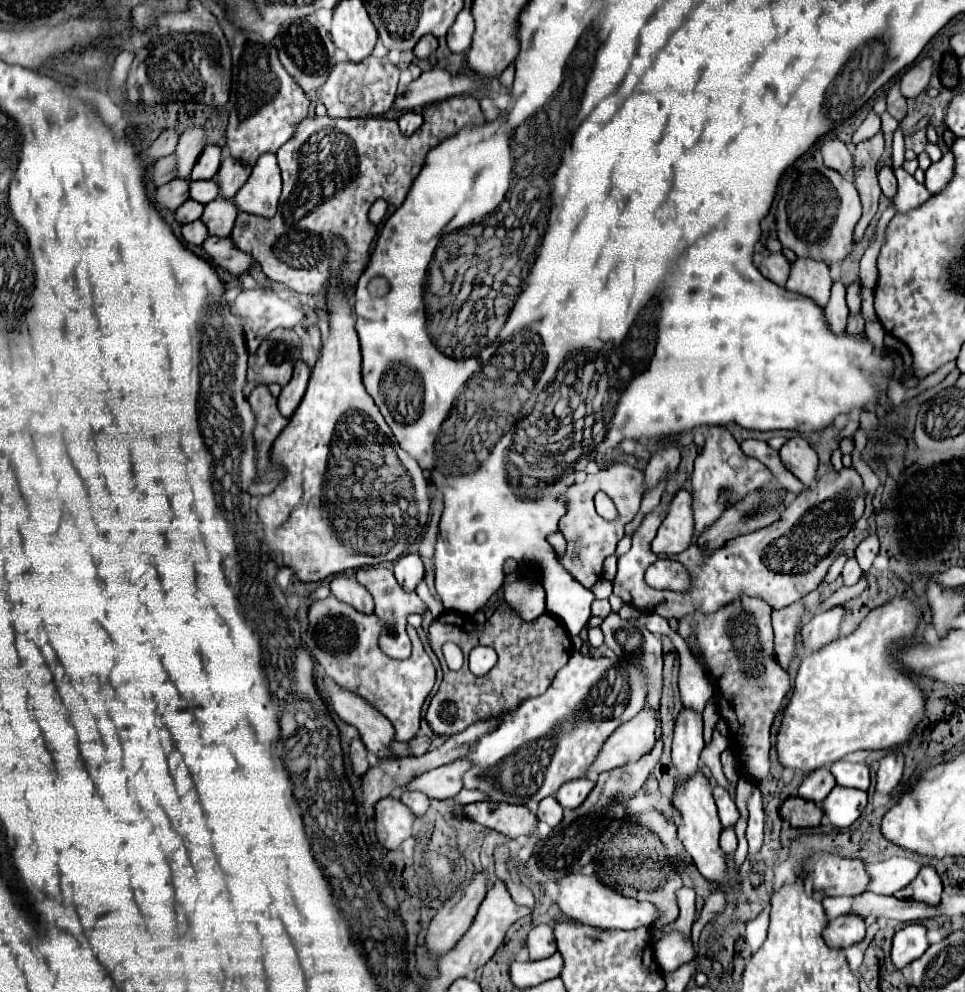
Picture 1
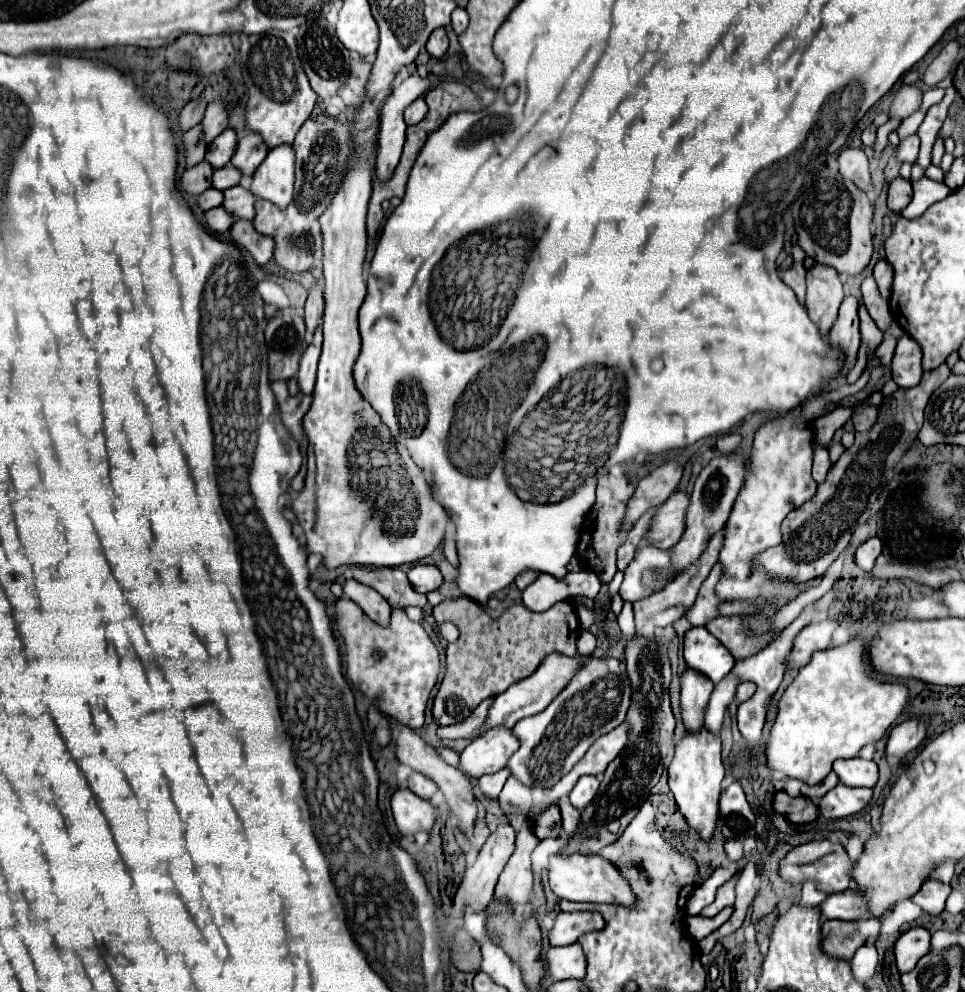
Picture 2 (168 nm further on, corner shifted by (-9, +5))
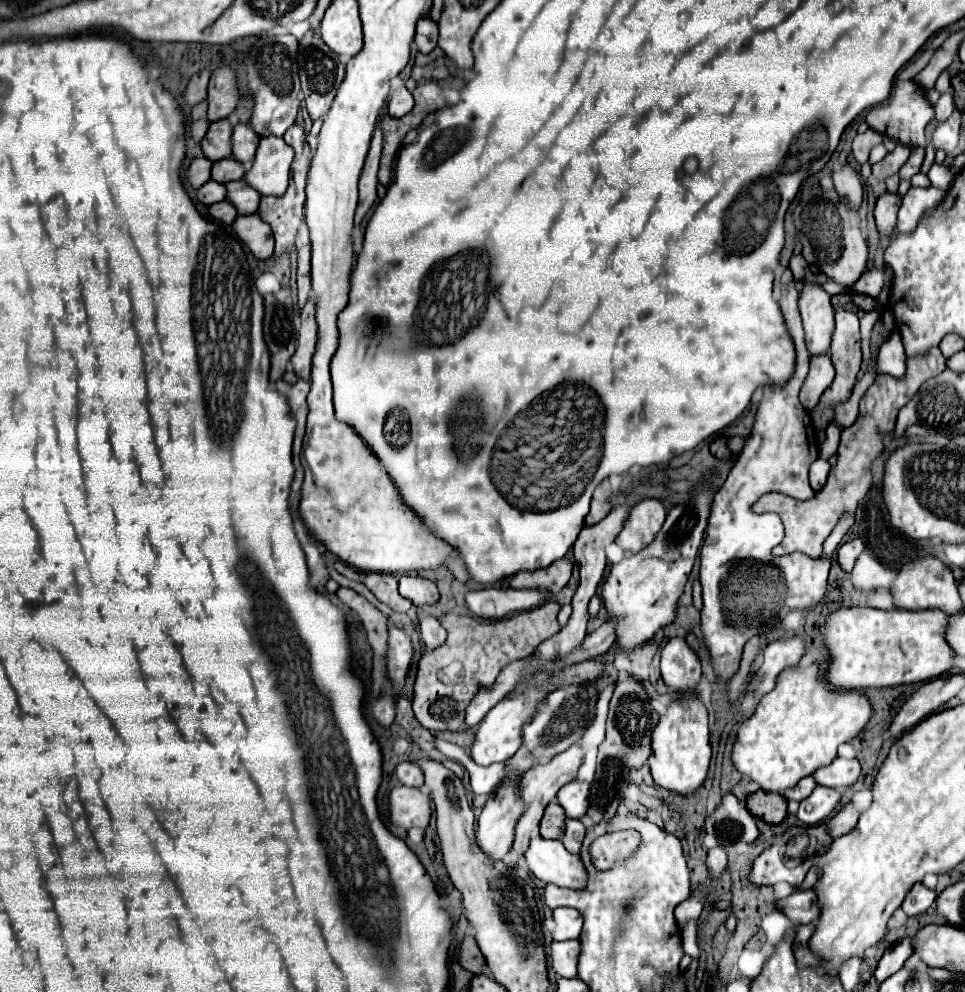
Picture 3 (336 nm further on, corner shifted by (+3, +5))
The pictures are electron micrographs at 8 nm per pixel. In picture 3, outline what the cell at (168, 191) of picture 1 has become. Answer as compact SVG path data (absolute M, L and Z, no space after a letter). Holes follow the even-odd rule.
M195 158L187 170L187 180L193 188L201 188L201 184L211 180L211 166L213 162L207 158Z

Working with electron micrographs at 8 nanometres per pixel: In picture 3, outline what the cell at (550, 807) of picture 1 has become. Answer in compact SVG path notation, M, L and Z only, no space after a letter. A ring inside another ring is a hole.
M567 818L565 824L567 824L567 828L565 828L565 836L561 838L561 842L565 844L565 848L571 854L579 854L581 842L585 838L585 826L581 824L581 820L573 820L573 818Z

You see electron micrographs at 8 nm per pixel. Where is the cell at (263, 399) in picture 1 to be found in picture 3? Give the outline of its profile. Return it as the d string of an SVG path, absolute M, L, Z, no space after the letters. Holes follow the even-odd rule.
M285 380L277 382L277 390L289 398L291 412L297 418L297 430L295 430L295 450L301 448L301 440L305 434L305 418L307 418L307 392L311 388L311 382L299 380L297 384L287 384Z

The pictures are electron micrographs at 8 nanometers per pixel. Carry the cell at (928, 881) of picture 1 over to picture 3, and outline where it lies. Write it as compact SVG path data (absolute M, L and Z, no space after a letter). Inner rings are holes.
M919 882L919 884L915 884L915 886L909 890L905 902L901 904L901 910L903 910L907 916L915 916L915 914L925 912L927 908L931 908L933 902L935 902L935 898L937 898L937 894L935 894L933 890L929 890L929 888L925 888L925 886Z

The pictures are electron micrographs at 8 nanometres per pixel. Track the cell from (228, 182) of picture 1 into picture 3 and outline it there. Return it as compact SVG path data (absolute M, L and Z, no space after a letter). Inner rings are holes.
M239 122L233 130L233 156L231 158L239 160L239 162L253 160L259 140L261 138L255 134L255 130L249 124Z

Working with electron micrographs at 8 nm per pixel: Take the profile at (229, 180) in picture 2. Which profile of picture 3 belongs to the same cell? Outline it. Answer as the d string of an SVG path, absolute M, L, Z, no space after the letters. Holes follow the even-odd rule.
M225 158L225 160L219 160L219 162L213 164L211 178L221 182L221 184L227 184L227 182L233 182L233 180L241 180L243 174L245 174L243 164L239 164L233 158Z

